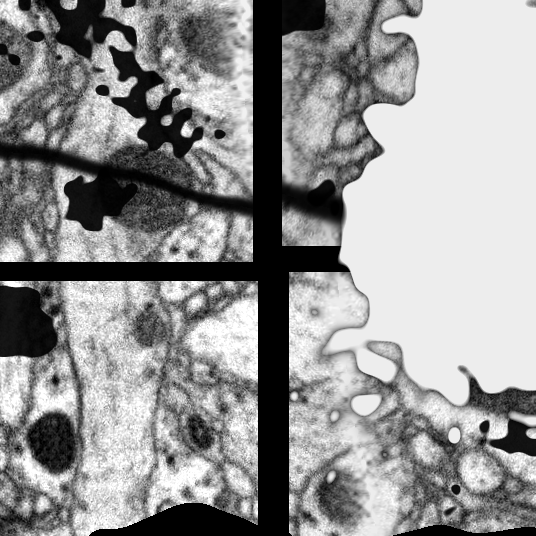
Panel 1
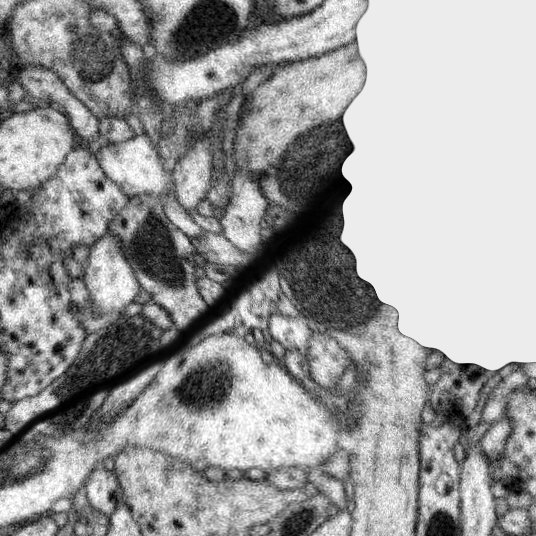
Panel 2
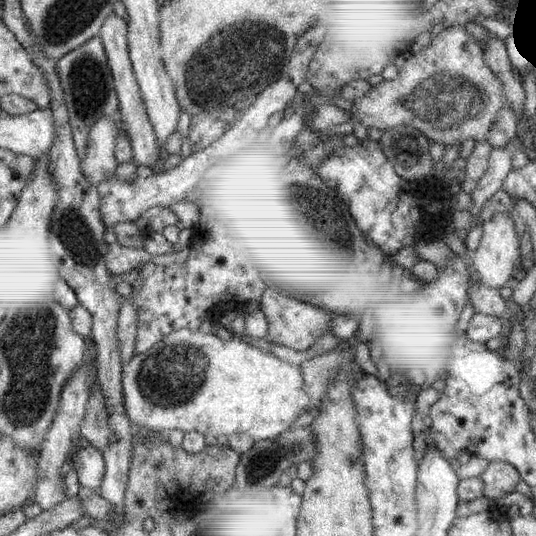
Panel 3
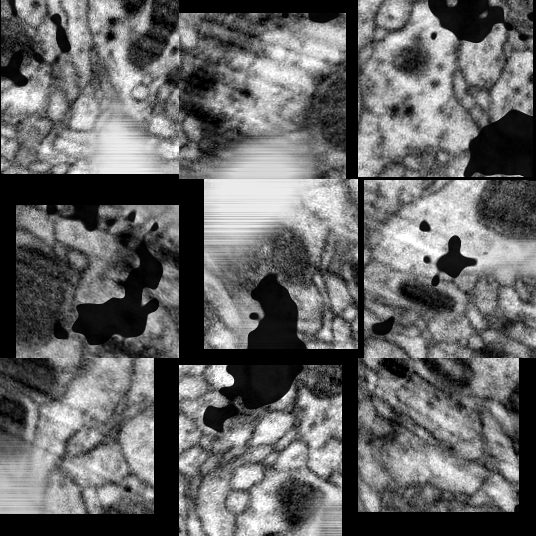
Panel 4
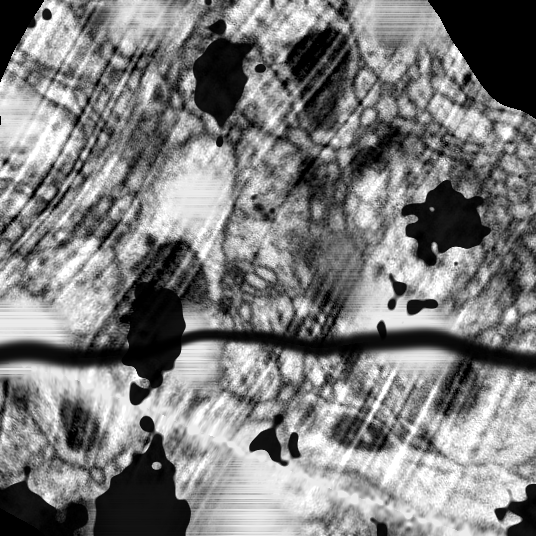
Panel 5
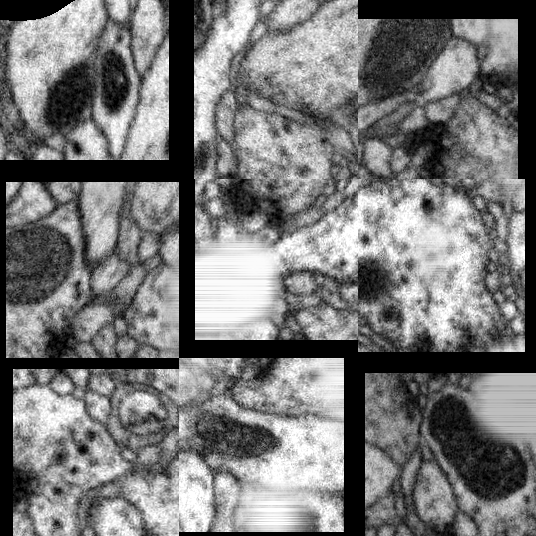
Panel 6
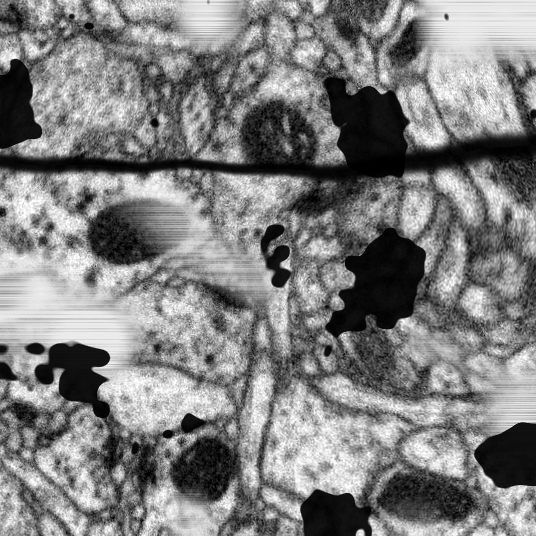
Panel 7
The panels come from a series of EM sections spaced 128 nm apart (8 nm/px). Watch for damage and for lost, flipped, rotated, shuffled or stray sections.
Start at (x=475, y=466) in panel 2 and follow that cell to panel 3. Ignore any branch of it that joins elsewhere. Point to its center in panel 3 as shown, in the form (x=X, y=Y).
(x=436, y=500)

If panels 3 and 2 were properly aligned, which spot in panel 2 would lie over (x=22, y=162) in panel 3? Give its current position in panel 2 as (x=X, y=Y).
(x=108, y=190)

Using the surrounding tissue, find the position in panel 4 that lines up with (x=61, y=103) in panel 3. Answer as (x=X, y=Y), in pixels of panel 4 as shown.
(x=37, y=442)

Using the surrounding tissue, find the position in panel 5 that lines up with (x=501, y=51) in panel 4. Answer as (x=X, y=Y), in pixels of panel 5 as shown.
(x=255, y=121)

